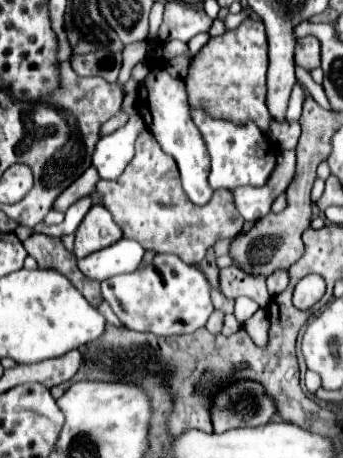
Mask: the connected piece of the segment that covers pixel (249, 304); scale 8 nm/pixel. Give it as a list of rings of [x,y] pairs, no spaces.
[[[239,297],[235,301],[235,317],[237,317],[239,323],[247,321],[257,309],[259,309],[259,305],[253,299],[249,299],[249,297]]]

